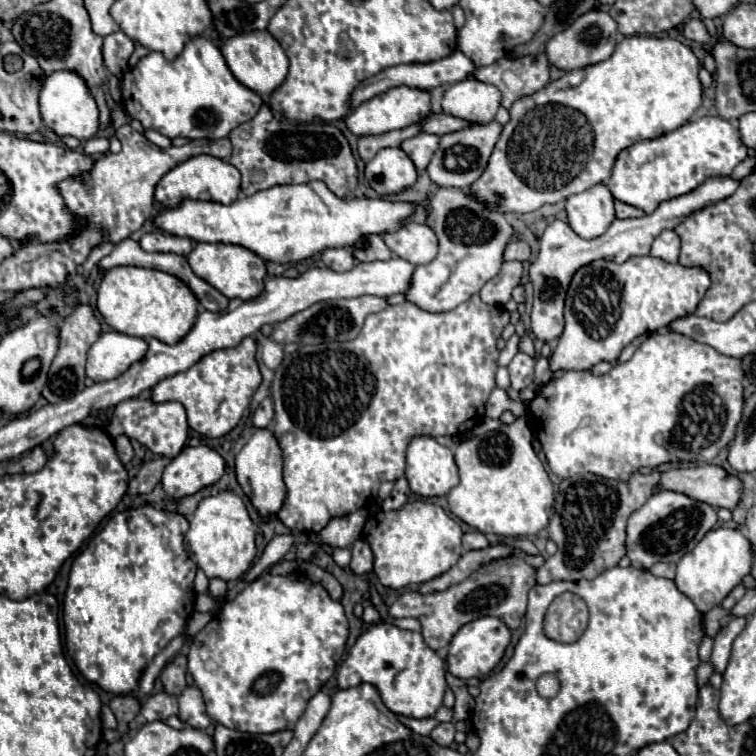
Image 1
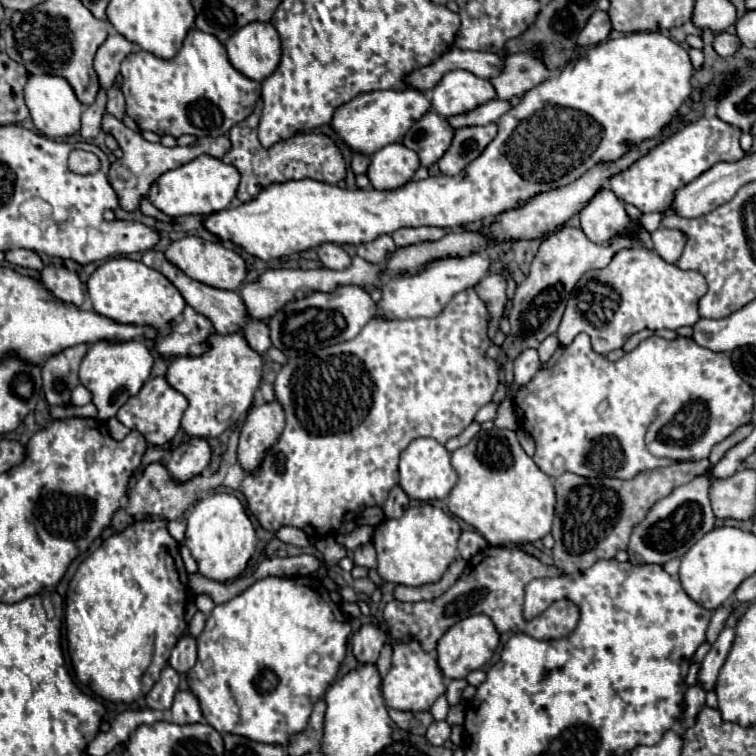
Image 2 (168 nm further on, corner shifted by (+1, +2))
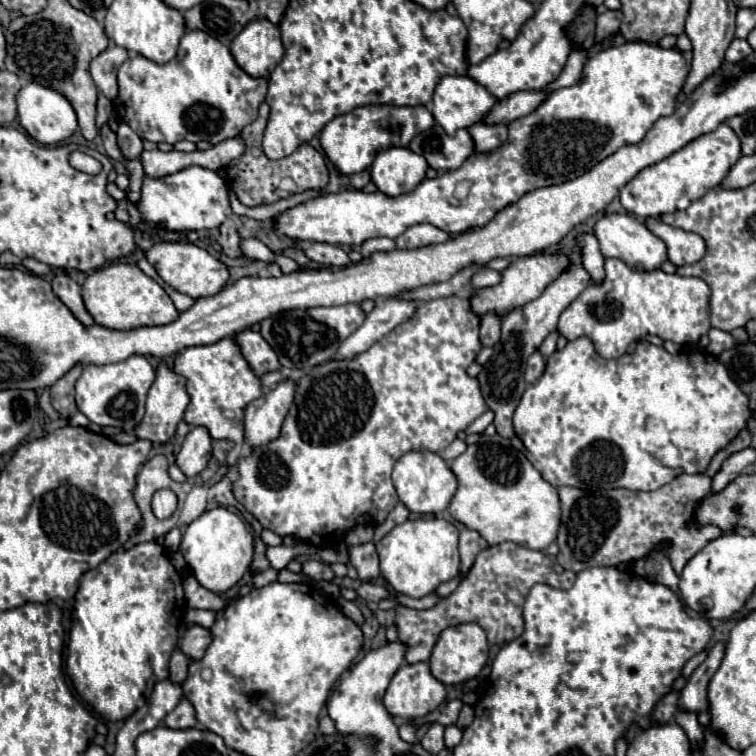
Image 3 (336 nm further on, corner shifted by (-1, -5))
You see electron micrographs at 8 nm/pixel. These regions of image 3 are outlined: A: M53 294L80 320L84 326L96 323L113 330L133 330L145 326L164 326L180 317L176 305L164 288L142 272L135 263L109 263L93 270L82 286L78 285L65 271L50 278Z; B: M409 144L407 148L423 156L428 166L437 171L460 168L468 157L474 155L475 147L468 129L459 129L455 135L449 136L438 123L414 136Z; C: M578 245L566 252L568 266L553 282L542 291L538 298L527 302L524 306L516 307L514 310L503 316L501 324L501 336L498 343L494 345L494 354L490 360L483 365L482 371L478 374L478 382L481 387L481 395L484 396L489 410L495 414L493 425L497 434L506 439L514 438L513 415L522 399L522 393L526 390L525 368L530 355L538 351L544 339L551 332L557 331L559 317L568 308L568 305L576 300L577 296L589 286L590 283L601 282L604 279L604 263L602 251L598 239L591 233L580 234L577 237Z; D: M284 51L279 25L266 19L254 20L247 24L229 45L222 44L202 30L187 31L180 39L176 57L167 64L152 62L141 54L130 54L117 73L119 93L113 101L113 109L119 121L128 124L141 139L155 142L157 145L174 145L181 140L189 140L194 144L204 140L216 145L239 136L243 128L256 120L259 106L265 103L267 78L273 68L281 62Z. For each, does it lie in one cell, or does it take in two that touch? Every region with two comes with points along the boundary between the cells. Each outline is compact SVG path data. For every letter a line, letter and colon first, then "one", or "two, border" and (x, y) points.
A: two, border (81, 286), (80, 292), (83, 304), (94, 322)
B: one
C: two, border (578, 244), (582, 265), (592, 282)
D: two, border (229, 45), (228, 48), (233, 59), (248, 74), (266, 79)

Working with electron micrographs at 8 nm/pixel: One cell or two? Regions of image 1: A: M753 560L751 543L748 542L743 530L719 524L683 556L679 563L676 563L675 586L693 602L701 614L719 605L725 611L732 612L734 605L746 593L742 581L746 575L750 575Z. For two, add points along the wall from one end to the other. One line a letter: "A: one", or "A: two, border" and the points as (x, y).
A: two, border (741, 584), (737, 584), (722, 599), (720, 604)

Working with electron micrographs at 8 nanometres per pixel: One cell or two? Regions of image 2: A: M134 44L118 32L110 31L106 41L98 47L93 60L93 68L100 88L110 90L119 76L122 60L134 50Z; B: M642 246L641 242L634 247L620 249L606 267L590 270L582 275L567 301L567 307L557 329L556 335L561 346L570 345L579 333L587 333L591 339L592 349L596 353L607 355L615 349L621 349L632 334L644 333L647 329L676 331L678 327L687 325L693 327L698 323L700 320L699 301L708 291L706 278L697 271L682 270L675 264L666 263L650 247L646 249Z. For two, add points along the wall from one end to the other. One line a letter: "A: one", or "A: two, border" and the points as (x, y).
A: one
B: one

